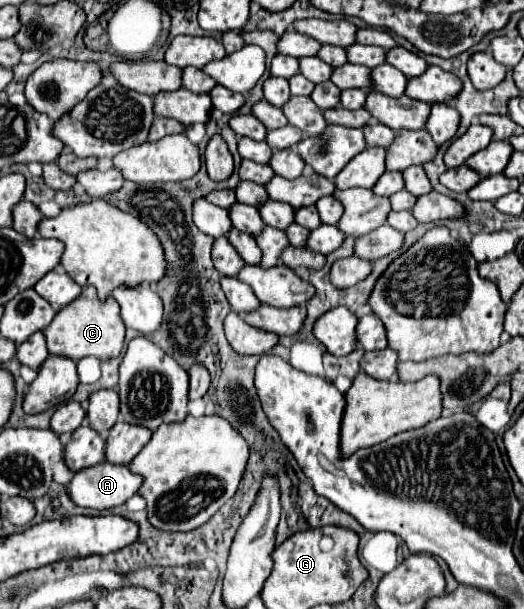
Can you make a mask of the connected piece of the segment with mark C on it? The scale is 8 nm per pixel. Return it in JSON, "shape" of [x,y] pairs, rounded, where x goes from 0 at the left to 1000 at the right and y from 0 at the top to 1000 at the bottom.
{"shape":[[[162,473],[158,483],[143,493],[143,499],[124,502],[109,512],[105,525],[82,542],[90,555],[90,571],[97,581],[113,581],[135,591],[155,591],[162,585],[181,585],[189,591],[227,588],[239,562],[239,532],[227,516],[227,499],[219,489],[204,489],[204,496],[189,496],[181,473]]]}

